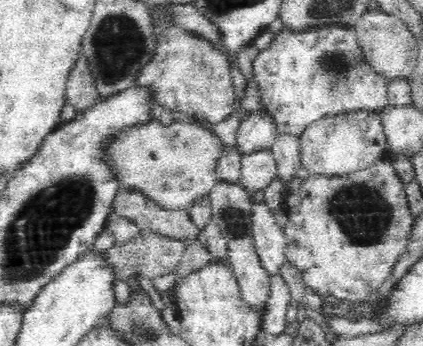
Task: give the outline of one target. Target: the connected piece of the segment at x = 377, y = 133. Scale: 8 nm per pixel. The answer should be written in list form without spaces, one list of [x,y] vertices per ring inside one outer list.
[[[387,99],[386,105],[379,108],[359,107],[345,112],[330,112],[309,123],[301,133],[301,164],[312,172],[346,174],[358,168],[365,168],[374,163],[378,156],[388,154],[389,143],[382,123],[382,113],[386,106],[390,106]]]

